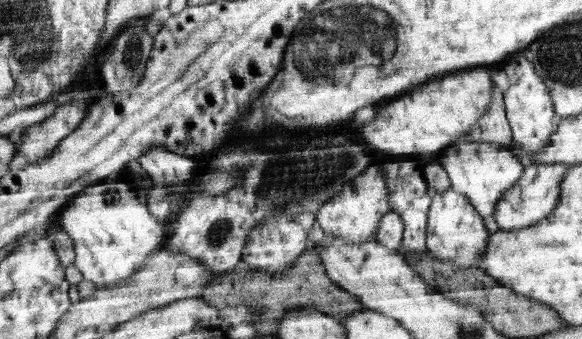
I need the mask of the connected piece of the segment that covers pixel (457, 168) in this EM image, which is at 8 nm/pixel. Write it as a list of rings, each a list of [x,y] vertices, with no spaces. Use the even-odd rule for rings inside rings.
[[[472,135],[455,141],[436,161],[449,173],[451,187],[465,195],[482,217],[495,217],[498,202],[510,188],[514,187],[525,173],[525,165],[510,149],[496,143],[482,143]]]

